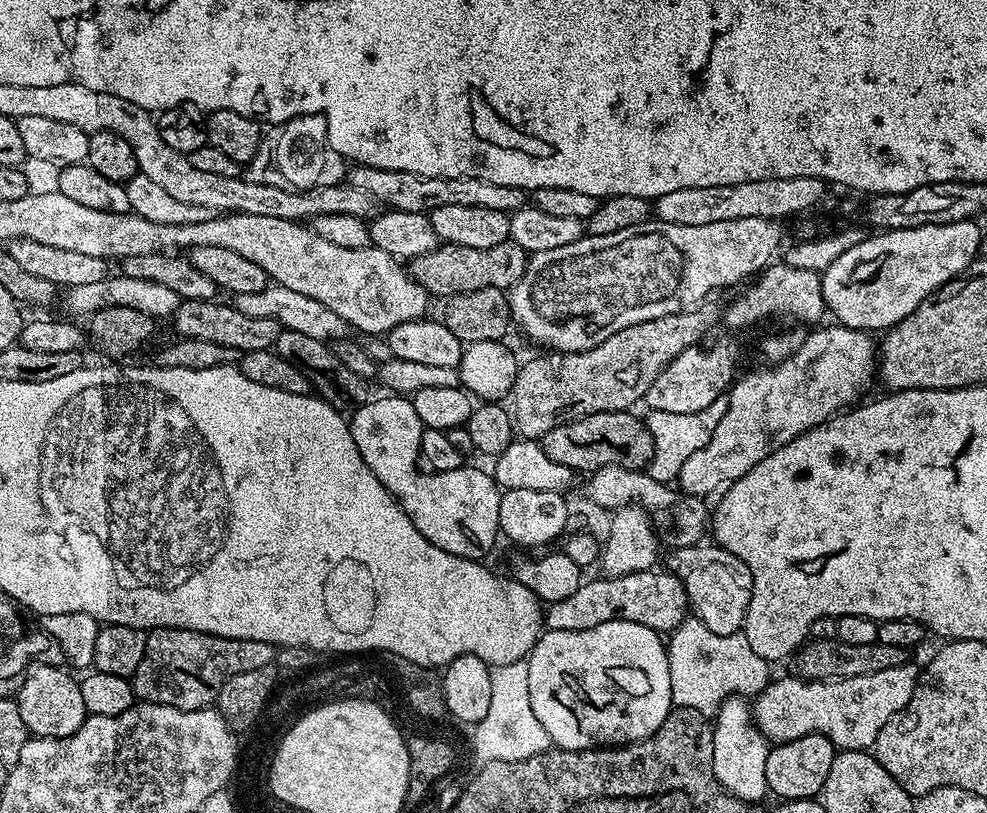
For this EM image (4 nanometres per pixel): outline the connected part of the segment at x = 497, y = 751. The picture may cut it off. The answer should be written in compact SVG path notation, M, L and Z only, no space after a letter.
M524 660L498 664L490 674L490 707L486 718L471 729L472 748L480 762L518 762L539 752L549 751L550 741L546 730L534 718L528 701L528 665Z

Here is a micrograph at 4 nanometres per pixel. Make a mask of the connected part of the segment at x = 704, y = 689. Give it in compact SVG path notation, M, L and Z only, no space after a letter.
M695 616L685 617L683 623L669 635L666 647L671 674L671 698L679 708L696 709L710 716L729 696L759 695L770 682L769 661L754 653L742 632L714 634Z

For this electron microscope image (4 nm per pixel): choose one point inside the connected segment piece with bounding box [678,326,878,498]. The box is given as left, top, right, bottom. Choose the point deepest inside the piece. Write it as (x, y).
(825, 374)

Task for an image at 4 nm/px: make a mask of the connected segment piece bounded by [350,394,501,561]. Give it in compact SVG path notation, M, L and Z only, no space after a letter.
M384 394L381 400L369 399L350 416L354 446L382 482L401 510L414 522L418 534L446 554L467 560L483 561L484 555L496 544L501 535L498 522L498 502L501 489L487 471L465 466L458 470L433 472L416 469L421 463L420 433L422 425L414 414L411 399L399 394Z

